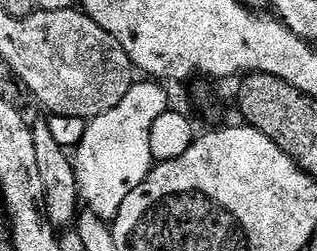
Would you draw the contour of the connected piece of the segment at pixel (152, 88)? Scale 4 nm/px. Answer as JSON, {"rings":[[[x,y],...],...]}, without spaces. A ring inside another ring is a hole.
{"rings":[[[158,81],[135,82],[116,109],[108,109],[108,113],[87,122],[83,139],[72,155],[78,194],[87,212],[112,221],[118,216],[120,205],[124,205],[124,197],[143,183],[150,168],[155,166],[150,138],[156,117],[171,106],[165,89]]]}

